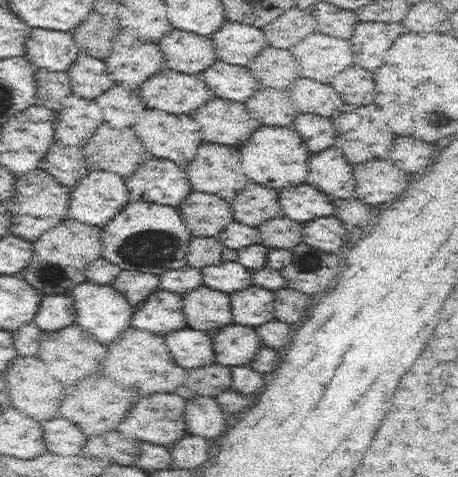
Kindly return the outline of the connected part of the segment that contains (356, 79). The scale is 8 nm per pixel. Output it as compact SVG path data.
M356 68L350 72L350 76L338 76L336 78L336 88L346 94L346 104L356 104L356 106L366 106L374 100L376 88L374 88L374 74L366 72L364 68Z

